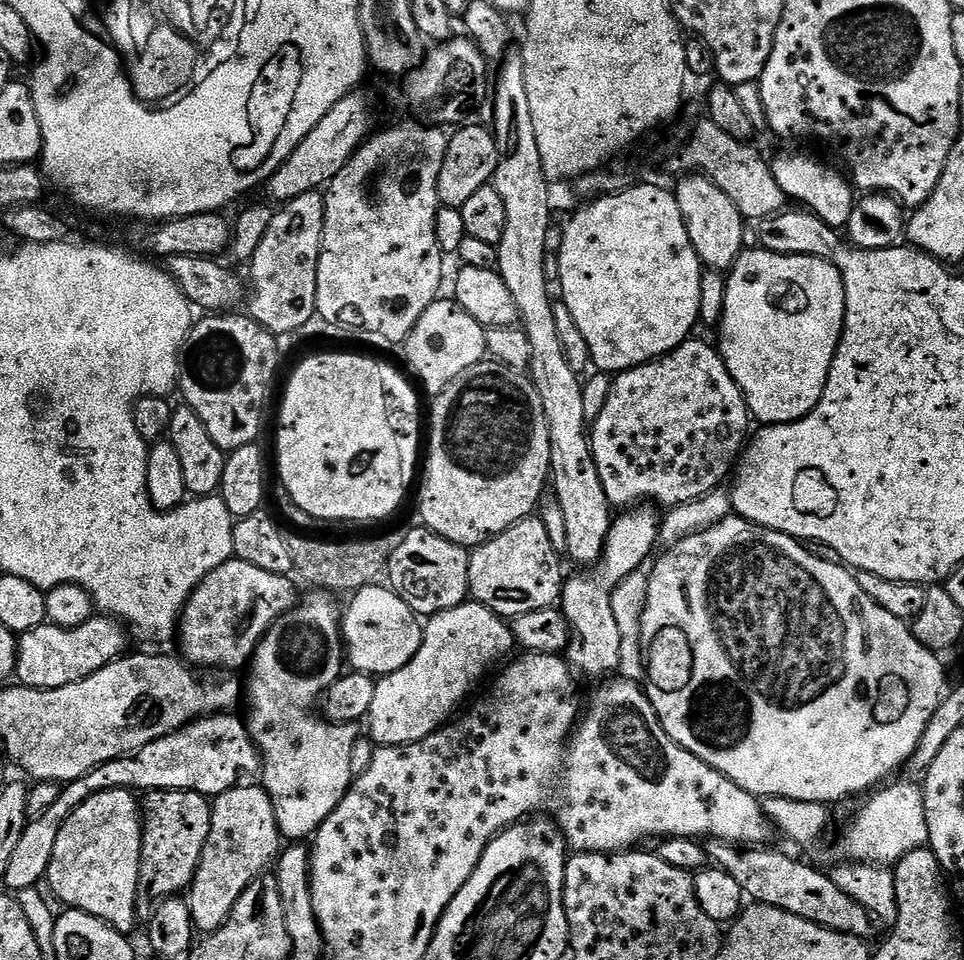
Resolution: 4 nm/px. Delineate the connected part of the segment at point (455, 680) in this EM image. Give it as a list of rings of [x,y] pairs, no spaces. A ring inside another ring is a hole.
[[[473,600],[429,617],[422,644],[414,658],[402,669],[381,677],[376,683],[374,699],[366,717],[374,744],[379,747],[412,744],[436,732],[459,709],[458,704],[498,656],[514,645],[507,621]]]

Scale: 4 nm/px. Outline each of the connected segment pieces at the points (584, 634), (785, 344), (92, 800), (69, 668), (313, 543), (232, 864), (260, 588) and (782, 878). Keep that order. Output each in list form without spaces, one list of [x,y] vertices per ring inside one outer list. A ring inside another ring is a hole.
[[[632,506],[621,511],[612,521],[603,556],[587,570],[581,571],[584,572],[581,576],[569,575],[565,579],[558,607],[568,623],[566,659],[577,673],[585,672],[588,676],[604,678],[619,669],[620,636],[618,622],[614,618],[612,595],[625,578],[643,569],[640,567],[644,559],[658,548],[661,523],[661,513],[652,506]]]
[[[752,246],[741,252],[727,269],[726,279],[726,298],[718,325],[718,351],[726,370],[742,390],[749,413],[755,419],[757,416],[764,426],[802,419],[822,398],[844,332],[846,298],[840,271],[822,256],[787,256]]]
[[[126,788],[106,790],[86,798],[86,802],[82,802],[82,806],[78,806],[78,810],[74,810],[58,830],[58,842],[54,842],[54,858],[50,858],[46,877],[46,884],[52,887],[53,894],[64,906],[77,908],[86,914],[94,914],[94,918],[102,918],[102,922],[125,934],[132,934],[136,924],[138,925],[136,895],[140,877],[140,858],[144,854],[142,804],[135,798],[137,799]]]
[[[94,614],[82,626],[59,628],[45,623],[29,632],[19,633],[18,662],[15,679],[26,688],[61,688],[82,678],[90,678],[102,666],[120,659],[129,651],[125,625],[111,616]]]
[[[288,530],[284,532],[284,537],[286,547],[290,549],[295,575],[300,575],[306,583],[312,584],[308,586],[316,590],[327,590],[332,594],[354,594],[359,588],[365,588],[381,579],[392,551],[400,544],[401,533],[388,532],[373,540],[311,540],[308,536],[299,536]]]
[[[247,784],[226,790],[211,801],[210,836],[202,846],[202,858],[186,889],[192,927],[200,934],[211,934],[225,924],[246,886],[265,875],[264,867],[268,863],[269,867],[282,851],[274,802],[263,786]]]
[[[235,558],[218,566],[218,570],[206,574],[206,578],[193,590],[190,599],[184,603],[184,611],[180,613],[178,641],[180,640],[179,651],[183,659],[204,670],[236,670],[232,668],[240,668],[243,664],[245,667],[256,653],[256,647],[270,630],[272,623],[296,607],[298,595],[296,596],[296,588],[290,581],[288,576],[270,574],[270,570],[250,566],[250,562],[242,562]]]
[[[709,839],[706,851],[709,861],[715,867],[726,870],[726,874],[730,874],[730,878],[734,878],[738,886],[742,886],[749,901],[798,914],[798,918],[806,918],[818,926],[838,930],[842,934],[868,938],[872,928],[874,929],[872,917],[866,909],[858,906],[858,902],[854,902],[854,898],[850,898],[850,894],[845,894],[838,890],[838,886],[834,886],[827,871],[819,872],[818,869],[772,847],[741,846]]]

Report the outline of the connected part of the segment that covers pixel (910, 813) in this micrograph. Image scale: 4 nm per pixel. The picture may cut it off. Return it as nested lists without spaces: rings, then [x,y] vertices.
[[[908,780],[891,784],[873,791],[867,797],[869,800],[857,810],[856,817],[845,826],[844,833],[836,844],[840,858],[848,862],[860,860],[864,864],[892,866],[910,850],[927,845],[928,831],[921,785],[911,784]]]

